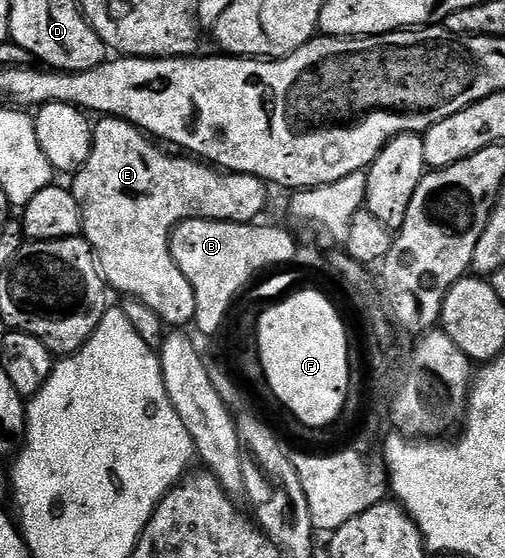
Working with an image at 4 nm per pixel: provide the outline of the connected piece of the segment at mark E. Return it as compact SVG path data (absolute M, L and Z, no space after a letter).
M102 118L93 125L93 144L91 153L88 154L87 162L82 168L73 173L72 191L76 202L82 208L82 236L89 242L91 249L96 253L98 267L102 273L102 279L106 281L111 289L123 292L123 297L131 300L139 300L148 310L156 310L160 314L163 325L166 326L186 326L193 321L196 314L196 294L192 294L192 286L184 278L184 274L179 268L174 266L174 259L170 253L170 234L178 225L186 220L226 220L230 224L248 224L259 219L258 216L266 208L266 191L268 185L266 181L255 176L245 176L242 172L225 172L198 158L187 158L182 154L169 156L166 152L161 152L159 145L151 137L147 136L141 128L135 128L126 120L116 120L113 118Z

